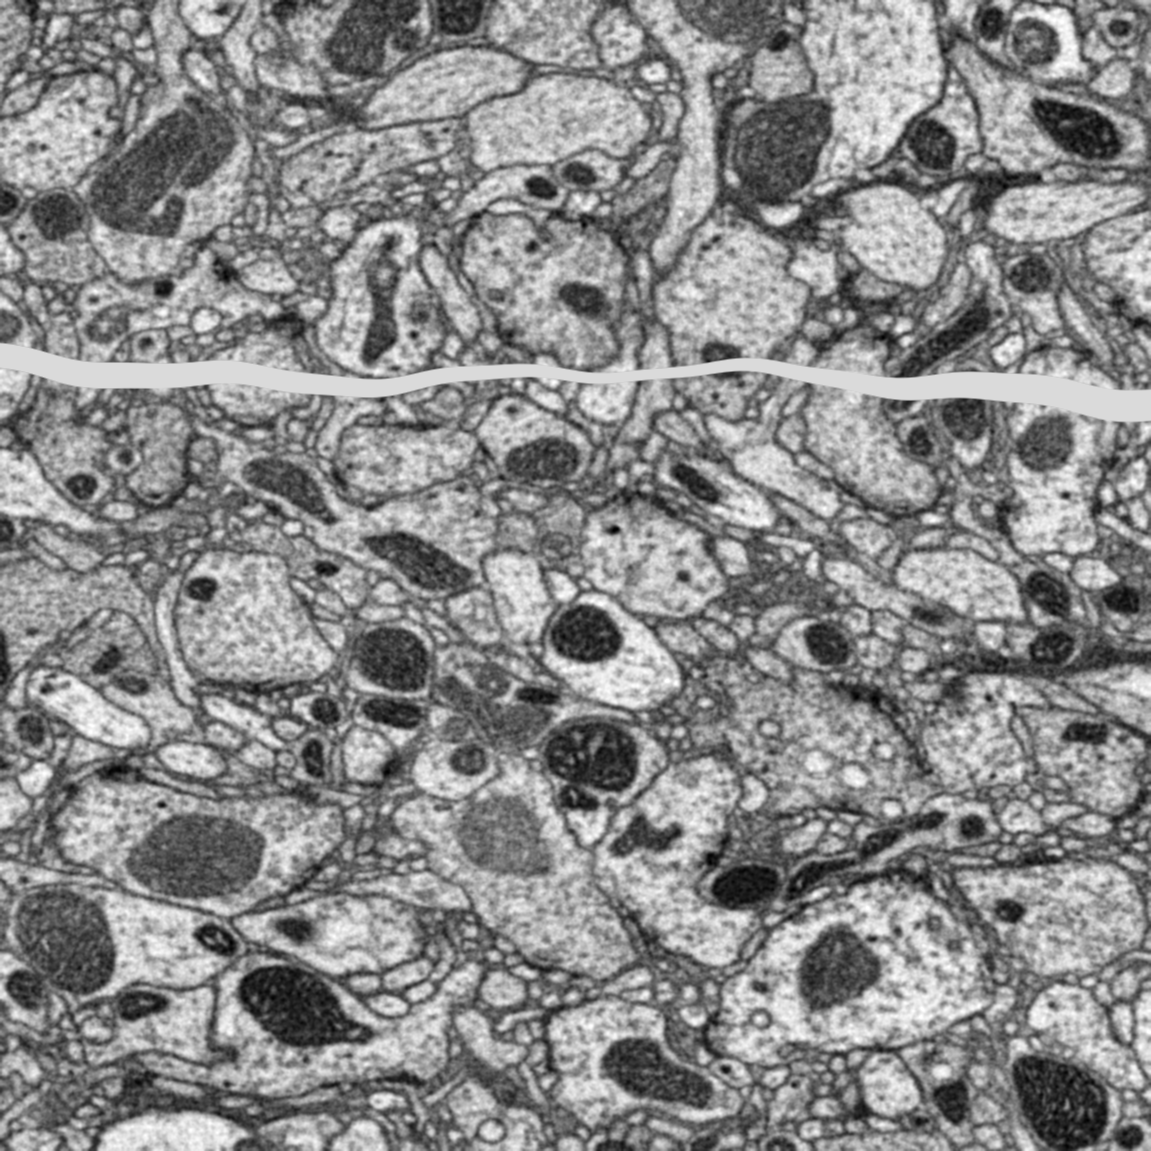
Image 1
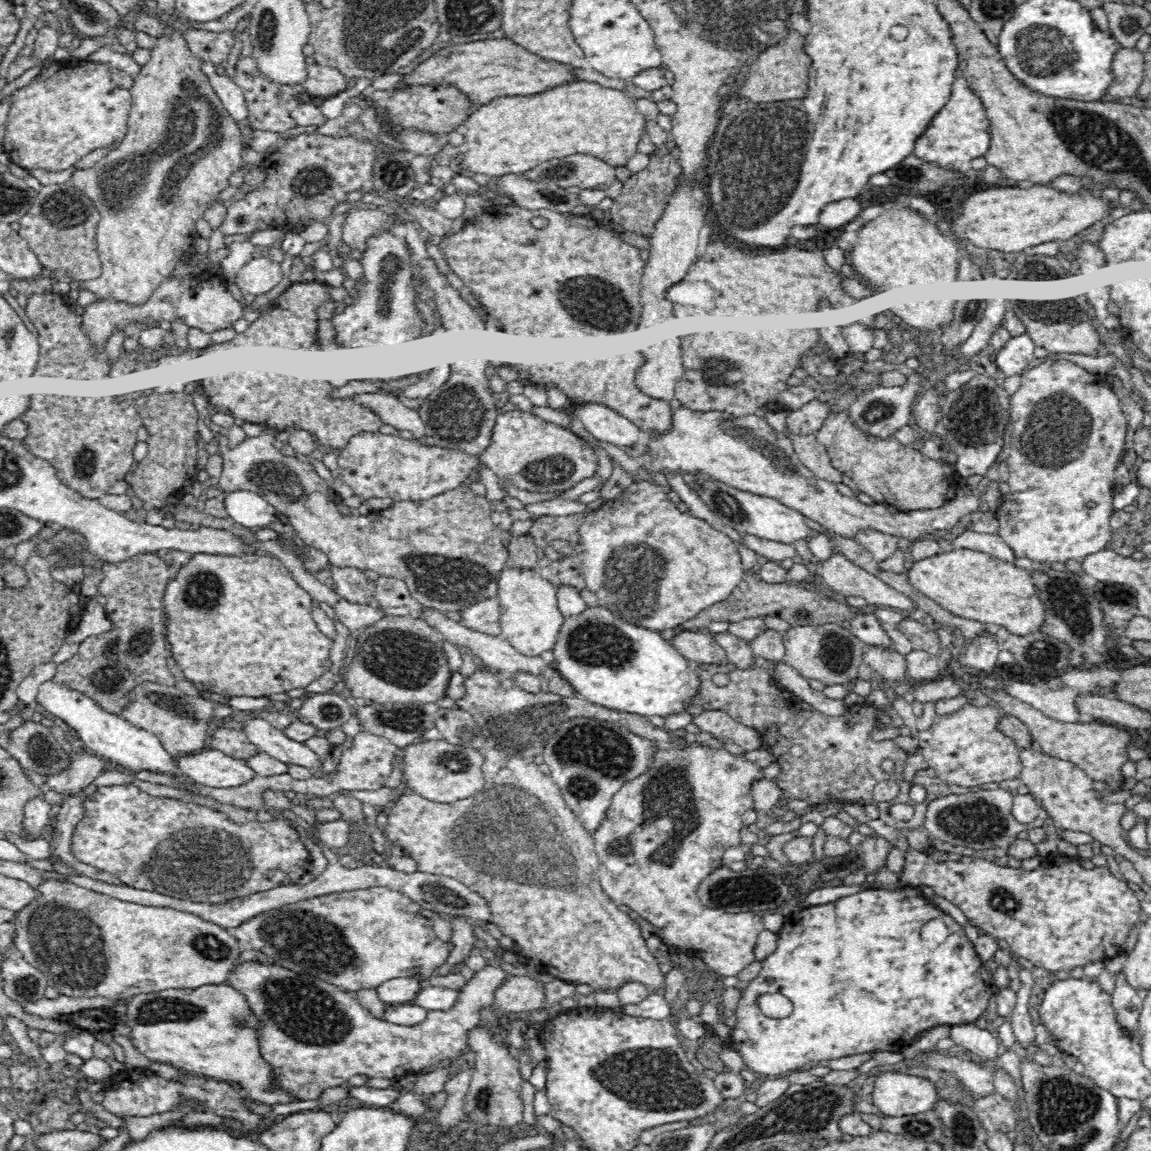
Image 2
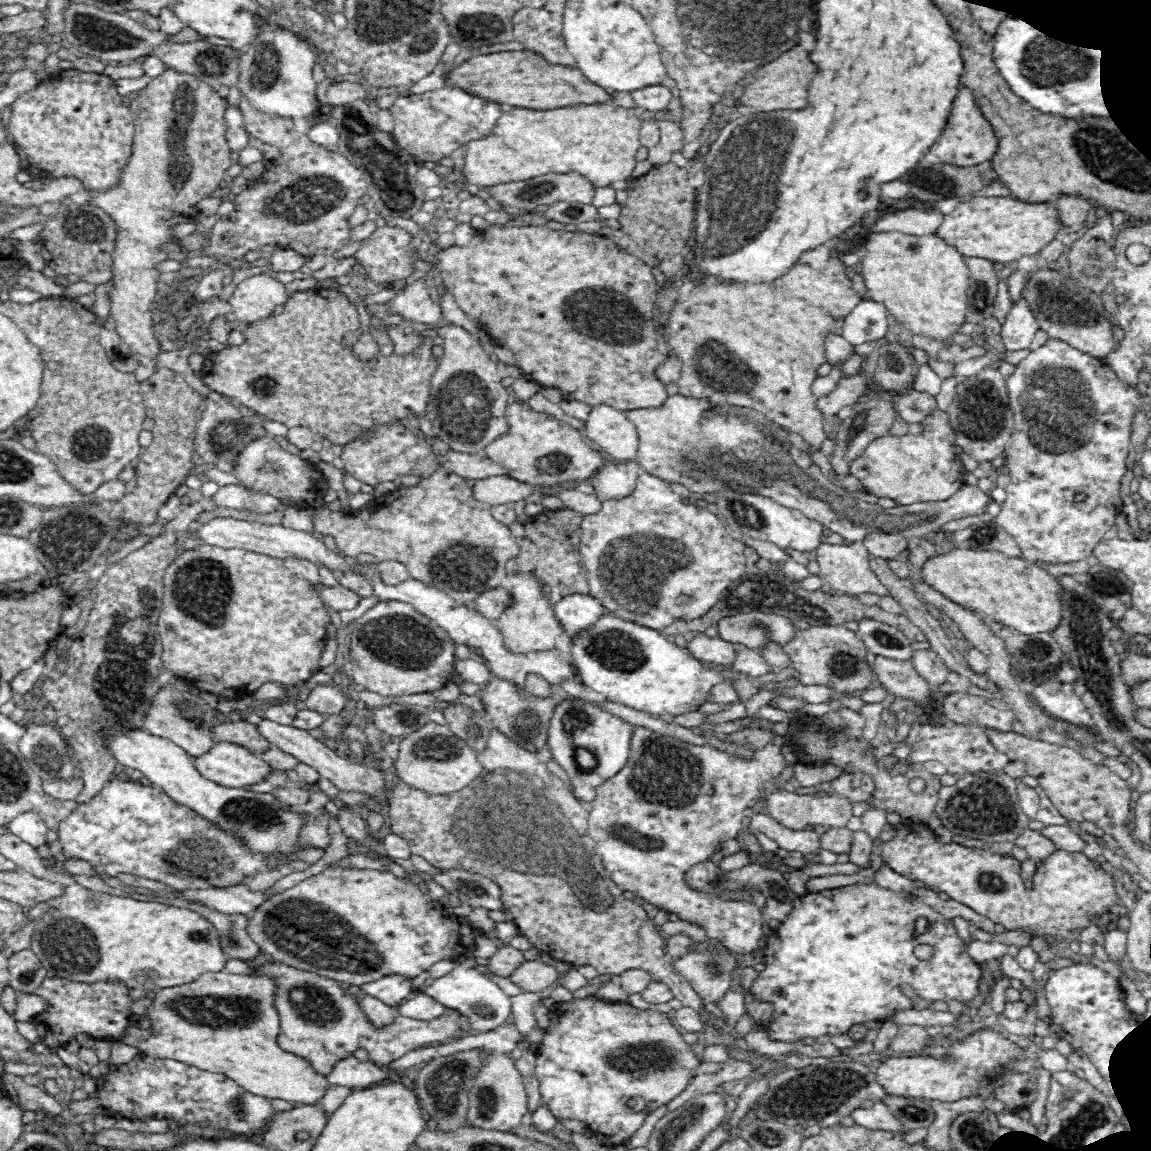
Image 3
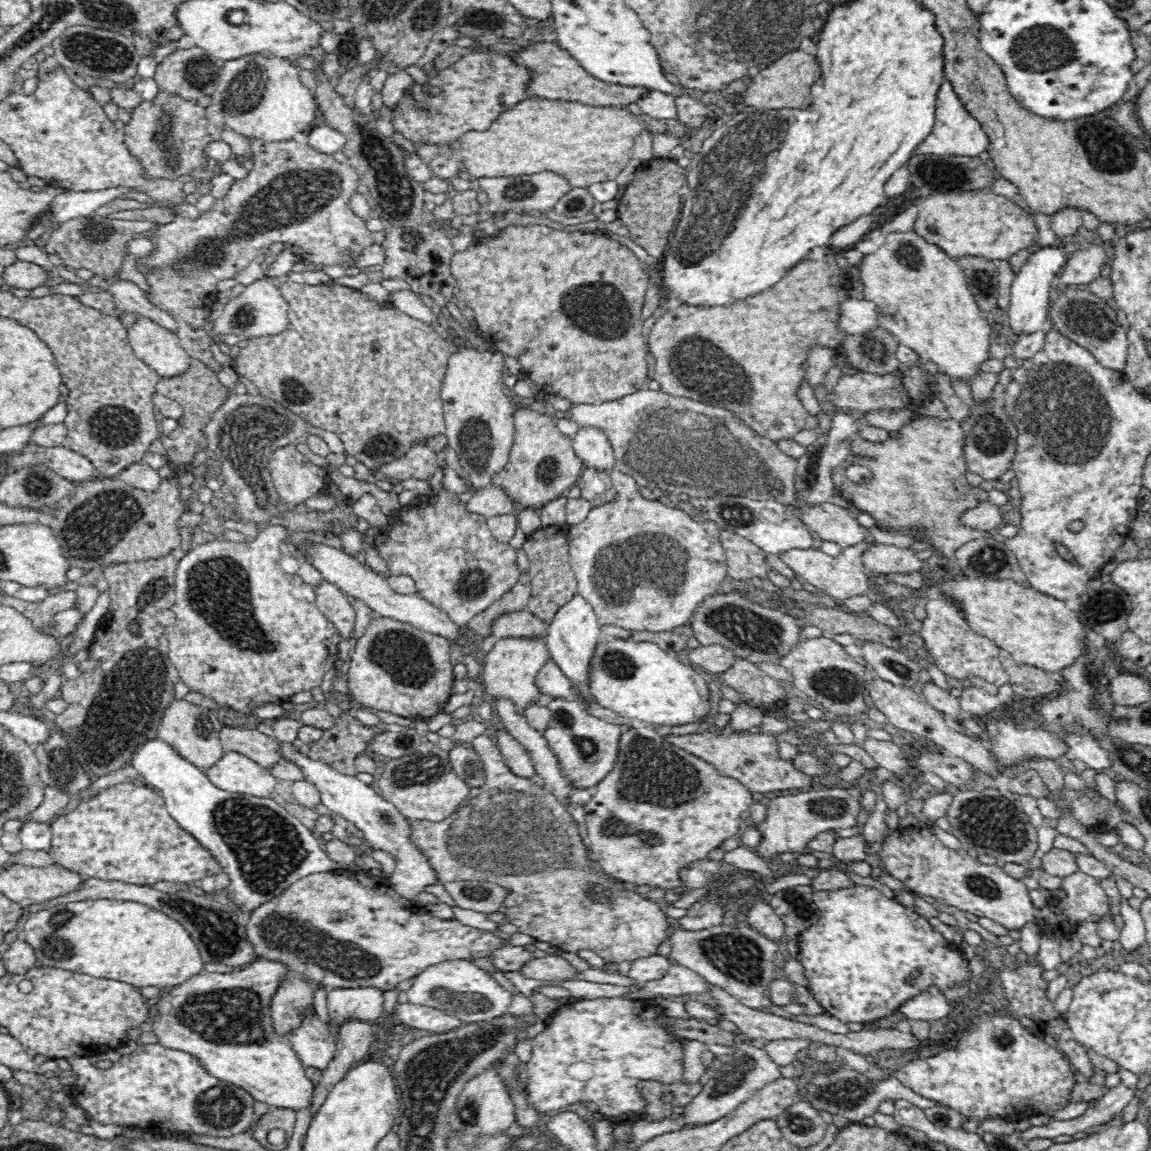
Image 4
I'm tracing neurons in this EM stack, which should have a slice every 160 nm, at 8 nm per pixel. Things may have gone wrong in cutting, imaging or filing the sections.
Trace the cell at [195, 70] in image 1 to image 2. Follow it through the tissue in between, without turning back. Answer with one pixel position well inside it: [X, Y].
[234, 100]

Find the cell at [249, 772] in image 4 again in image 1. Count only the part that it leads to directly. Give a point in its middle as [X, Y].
[199, 760]

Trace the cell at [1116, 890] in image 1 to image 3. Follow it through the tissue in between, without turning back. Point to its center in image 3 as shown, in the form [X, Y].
[1068, 894]

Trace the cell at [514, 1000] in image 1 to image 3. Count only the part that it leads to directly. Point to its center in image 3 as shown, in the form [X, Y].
[532, 977]

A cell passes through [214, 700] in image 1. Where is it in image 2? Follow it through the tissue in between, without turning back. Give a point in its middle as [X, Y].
[273, 742]

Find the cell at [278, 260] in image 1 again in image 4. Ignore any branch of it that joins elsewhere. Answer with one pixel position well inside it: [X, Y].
[262, 310]

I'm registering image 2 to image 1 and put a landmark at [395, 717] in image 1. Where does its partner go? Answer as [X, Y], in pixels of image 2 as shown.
[396, 717]

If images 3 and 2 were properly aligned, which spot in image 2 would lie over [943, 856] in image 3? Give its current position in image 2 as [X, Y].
[944, 866]

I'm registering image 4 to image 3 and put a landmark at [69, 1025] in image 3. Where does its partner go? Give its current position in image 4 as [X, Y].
[52, 1025]

